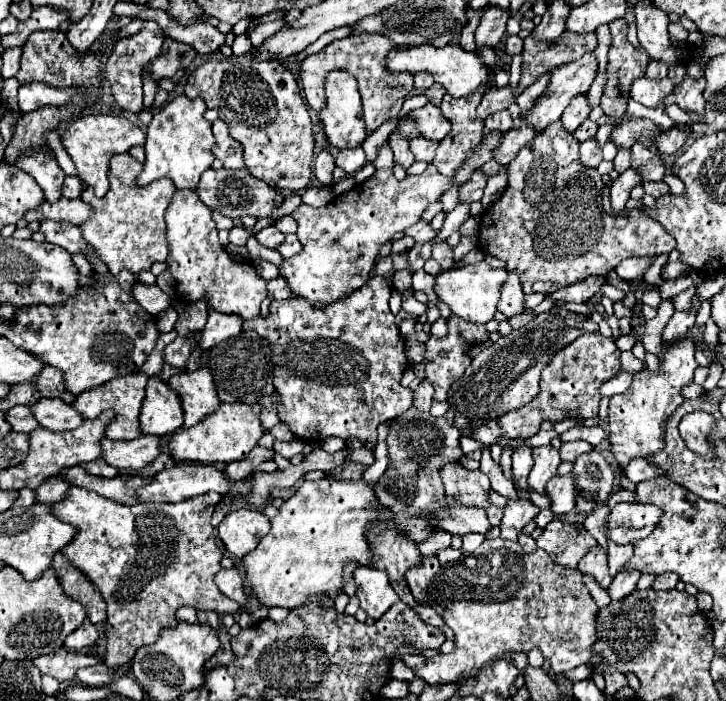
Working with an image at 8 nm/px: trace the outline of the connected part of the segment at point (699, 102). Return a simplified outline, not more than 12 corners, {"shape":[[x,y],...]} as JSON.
{"shape":[[704,79],[684,81],[666,97],[704,121]]}

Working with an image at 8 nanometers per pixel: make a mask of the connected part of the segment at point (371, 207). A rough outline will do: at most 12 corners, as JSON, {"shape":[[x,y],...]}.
{"shape":[[484,133],[454,175],[376,171],[324,207],[302,203],[300,255],[280,275],[332,303],[360,289],[380,247],[494,159]]}

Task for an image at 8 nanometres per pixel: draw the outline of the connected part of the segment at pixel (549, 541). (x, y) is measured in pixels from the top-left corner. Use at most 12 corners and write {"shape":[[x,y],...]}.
{"shape":[[554,519],[536,543],[558,565],[576,567],[596,543],[582,525]]}

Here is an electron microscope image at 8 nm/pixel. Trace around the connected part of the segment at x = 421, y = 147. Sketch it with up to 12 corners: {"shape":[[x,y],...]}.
{"shape":[[418,137],[412,153],[418,161],[430,163],[440,141]]}

